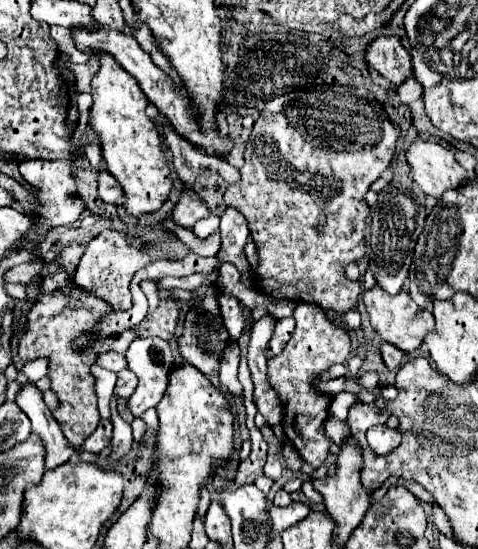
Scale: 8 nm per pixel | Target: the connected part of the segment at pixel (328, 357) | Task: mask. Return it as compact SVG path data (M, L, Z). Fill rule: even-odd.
M296 304L293 317L296 320L296 330L292 332L292 338L282 350L282 354L268 360L268 380L278 392L280 402L284 402L286 406L282 420L286 438L294 444L294 448L308 464L318 468L332 446L332 442L324 436L322 430L322 424L330 412L330 398L320 392L314 382L320 380L320 374L326 368L350 358L352 340L346 330L334 328L328 322L326 314L320 312L320 308L316 308L314 304Z

